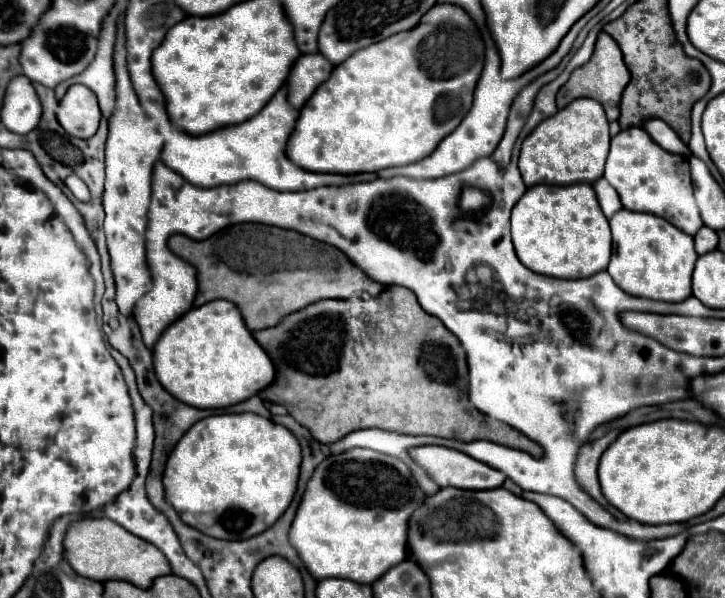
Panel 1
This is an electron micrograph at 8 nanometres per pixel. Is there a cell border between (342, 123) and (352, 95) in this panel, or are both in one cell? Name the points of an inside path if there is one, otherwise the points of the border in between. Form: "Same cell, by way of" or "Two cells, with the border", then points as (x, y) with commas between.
Same cell, by way of (343, 111)

